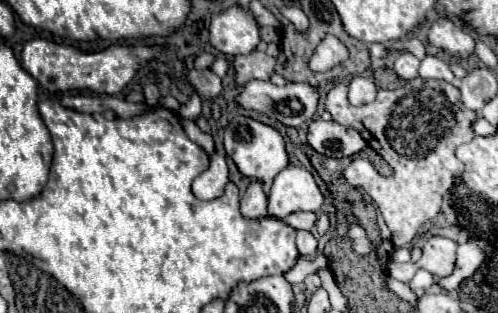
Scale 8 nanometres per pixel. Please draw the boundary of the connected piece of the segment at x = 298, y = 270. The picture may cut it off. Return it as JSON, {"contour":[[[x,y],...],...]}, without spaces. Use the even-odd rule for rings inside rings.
{"contour":[[[317,255],[317,259],[313,259],[313,261],[307,261],[305,257],[299,257],[299,261],[293,265],[293,269],[285,275],[287,277],[287,281],[291,283],[291,285],[297,285],[297,283],[303,283],[303,279],[309,275],[309,273],[313,273],[313,271],[317,271],[319,267],[327,267],[329,263],[323,259],[323,255]]]}

